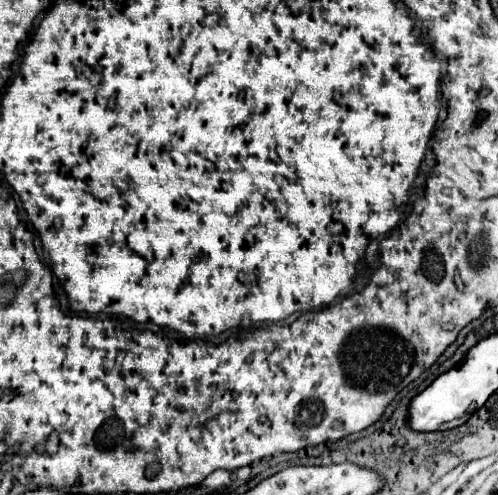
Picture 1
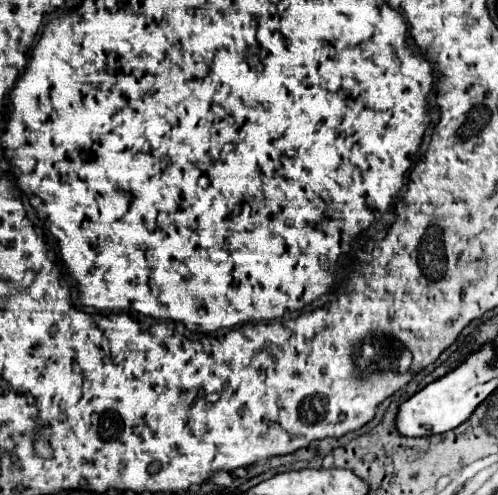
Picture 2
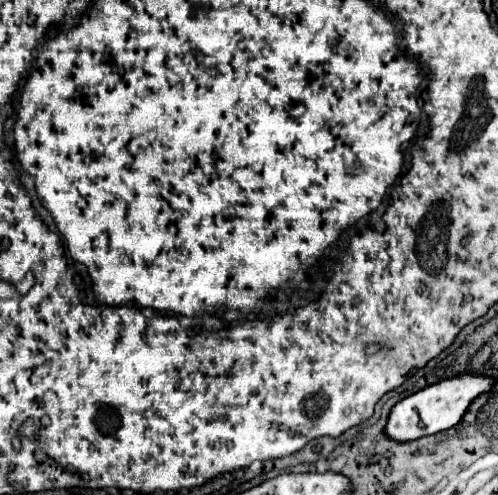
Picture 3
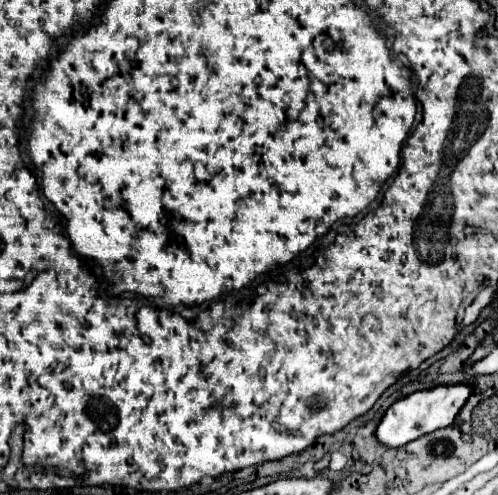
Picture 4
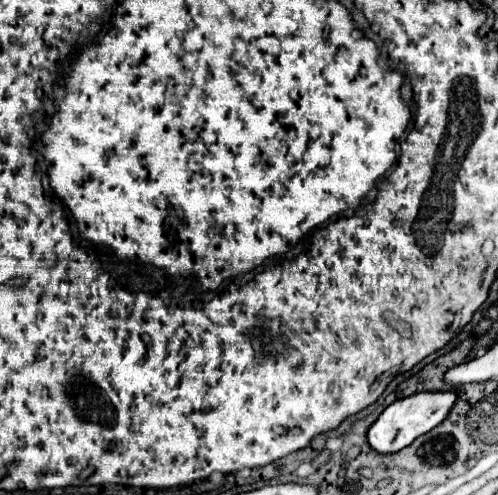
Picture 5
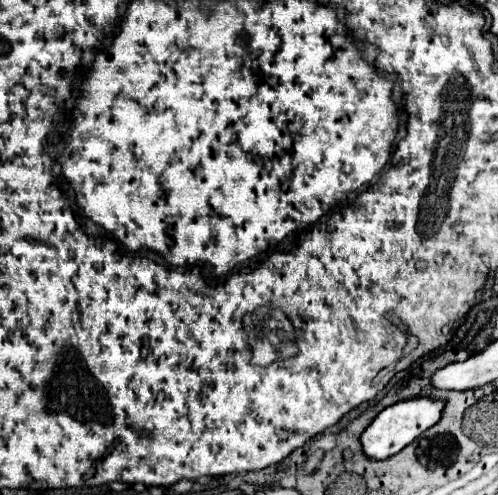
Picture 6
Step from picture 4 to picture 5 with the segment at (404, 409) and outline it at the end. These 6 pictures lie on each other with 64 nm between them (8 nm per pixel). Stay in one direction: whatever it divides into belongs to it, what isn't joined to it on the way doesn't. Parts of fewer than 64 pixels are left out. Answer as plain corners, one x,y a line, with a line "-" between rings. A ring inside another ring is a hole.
420,392
420,394
412,394
408,398
392,402
368,430
370,448
378,454
394,454
398,450
406,448
418,436
422,436
422,434
430,432
434,426
438,426
450,412
454,400
456,400
454,392

